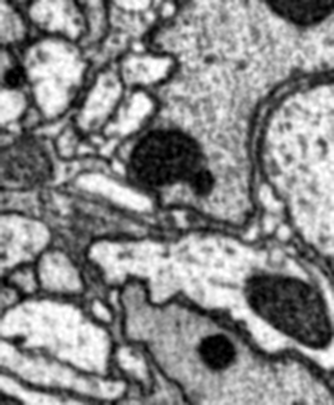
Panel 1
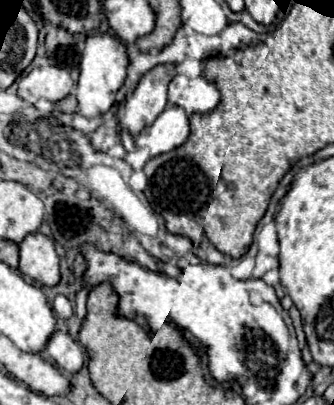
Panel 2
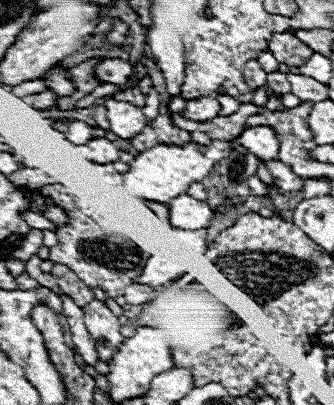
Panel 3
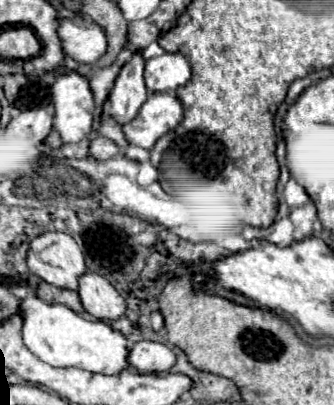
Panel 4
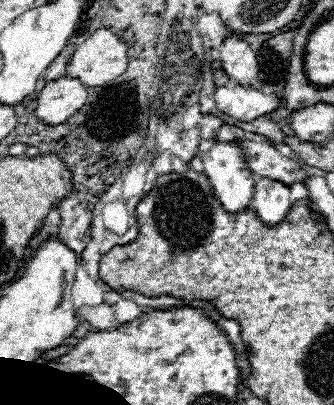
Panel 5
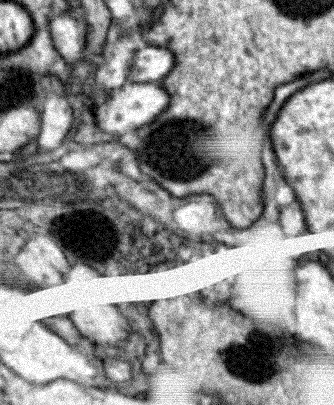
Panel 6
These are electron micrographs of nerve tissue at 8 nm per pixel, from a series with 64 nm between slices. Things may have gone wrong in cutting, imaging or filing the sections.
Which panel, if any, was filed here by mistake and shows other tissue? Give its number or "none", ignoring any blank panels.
3

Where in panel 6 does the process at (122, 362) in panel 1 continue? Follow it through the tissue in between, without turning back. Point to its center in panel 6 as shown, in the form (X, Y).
(117, 371)

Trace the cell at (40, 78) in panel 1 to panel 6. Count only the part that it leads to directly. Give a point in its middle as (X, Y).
(56, 117)

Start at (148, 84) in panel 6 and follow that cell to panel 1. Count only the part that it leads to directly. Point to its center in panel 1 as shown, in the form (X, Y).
(132, 114)

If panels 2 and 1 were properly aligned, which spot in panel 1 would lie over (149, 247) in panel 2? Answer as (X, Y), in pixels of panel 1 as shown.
(159, 226)

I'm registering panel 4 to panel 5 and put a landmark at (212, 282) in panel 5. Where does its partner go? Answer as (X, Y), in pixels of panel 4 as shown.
(256, 114)

